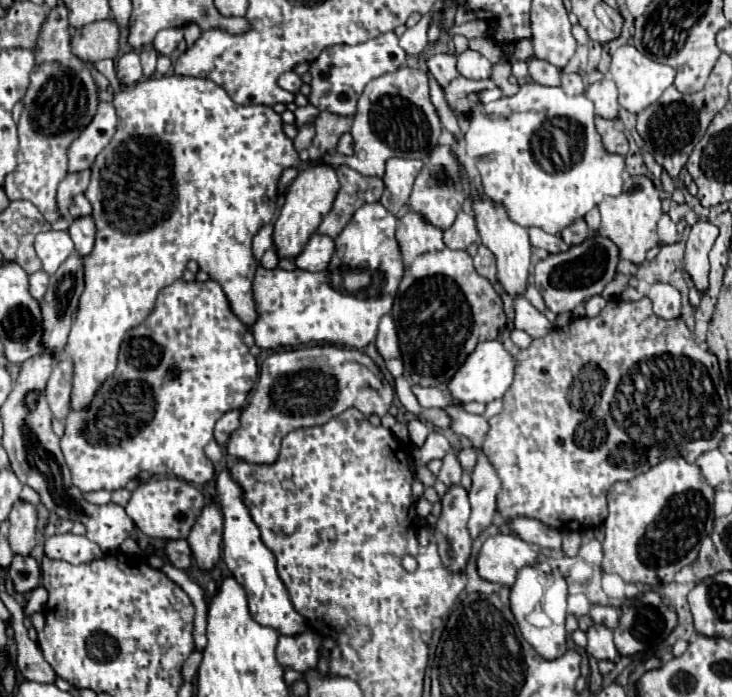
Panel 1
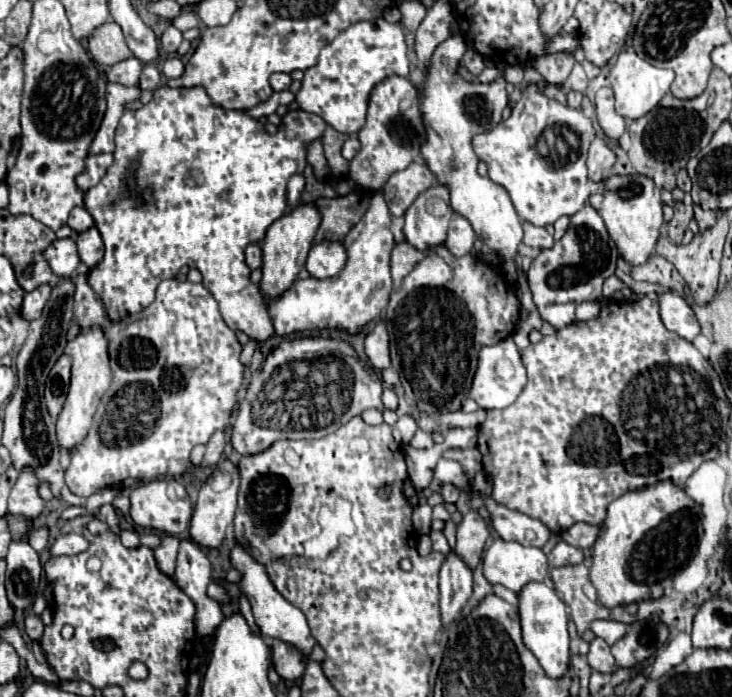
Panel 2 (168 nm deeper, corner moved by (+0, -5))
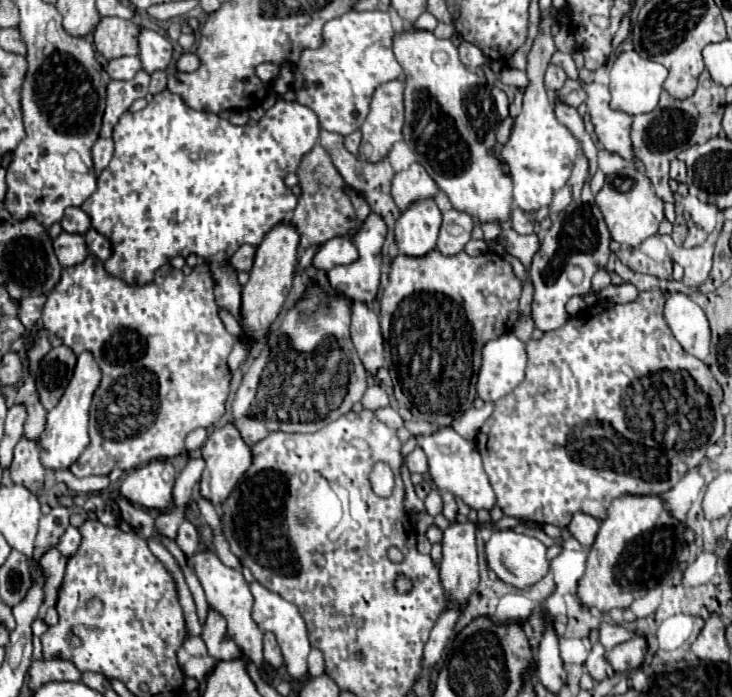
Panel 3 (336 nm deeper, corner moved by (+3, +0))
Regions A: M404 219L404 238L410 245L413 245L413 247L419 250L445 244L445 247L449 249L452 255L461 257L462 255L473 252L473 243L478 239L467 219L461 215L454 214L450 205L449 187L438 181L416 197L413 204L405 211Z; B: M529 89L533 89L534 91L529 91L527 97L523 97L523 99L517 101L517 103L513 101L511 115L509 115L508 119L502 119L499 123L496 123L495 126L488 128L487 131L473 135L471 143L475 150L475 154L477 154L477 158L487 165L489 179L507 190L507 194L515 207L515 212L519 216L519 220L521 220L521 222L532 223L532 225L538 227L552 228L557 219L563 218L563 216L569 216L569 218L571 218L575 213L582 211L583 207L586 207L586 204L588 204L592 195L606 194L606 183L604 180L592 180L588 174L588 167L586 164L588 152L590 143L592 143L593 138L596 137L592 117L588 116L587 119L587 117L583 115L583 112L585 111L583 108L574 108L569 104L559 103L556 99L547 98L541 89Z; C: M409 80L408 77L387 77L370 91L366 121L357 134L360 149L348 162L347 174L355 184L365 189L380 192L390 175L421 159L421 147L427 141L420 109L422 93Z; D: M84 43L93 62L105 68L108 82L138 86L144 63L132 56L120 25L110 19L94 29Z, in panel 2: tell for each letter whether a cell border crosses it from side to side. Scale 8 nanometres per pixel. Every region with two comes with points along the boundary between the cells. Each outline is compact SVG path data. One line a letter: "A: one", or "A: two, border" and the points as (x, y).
A: two, border (454, 214), (448, 222), (444, 243)
B: one
C: one
D: two, border (132, 56), (118, 62), (104, 67)

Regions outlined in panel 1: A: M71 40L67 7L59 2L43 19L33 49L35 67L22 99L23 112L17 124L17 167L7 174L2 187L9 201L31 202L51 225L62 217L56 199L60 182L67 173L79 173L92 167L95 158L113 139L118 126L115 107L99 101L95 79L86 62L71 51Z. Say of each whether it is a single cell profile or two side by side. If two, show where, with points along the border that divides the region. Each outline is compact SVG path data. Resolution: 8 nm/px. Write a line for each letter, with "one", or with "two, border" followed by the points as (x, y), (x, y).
A: two, border (100, 102), (88, 124), (67, 147), (68, 172)

